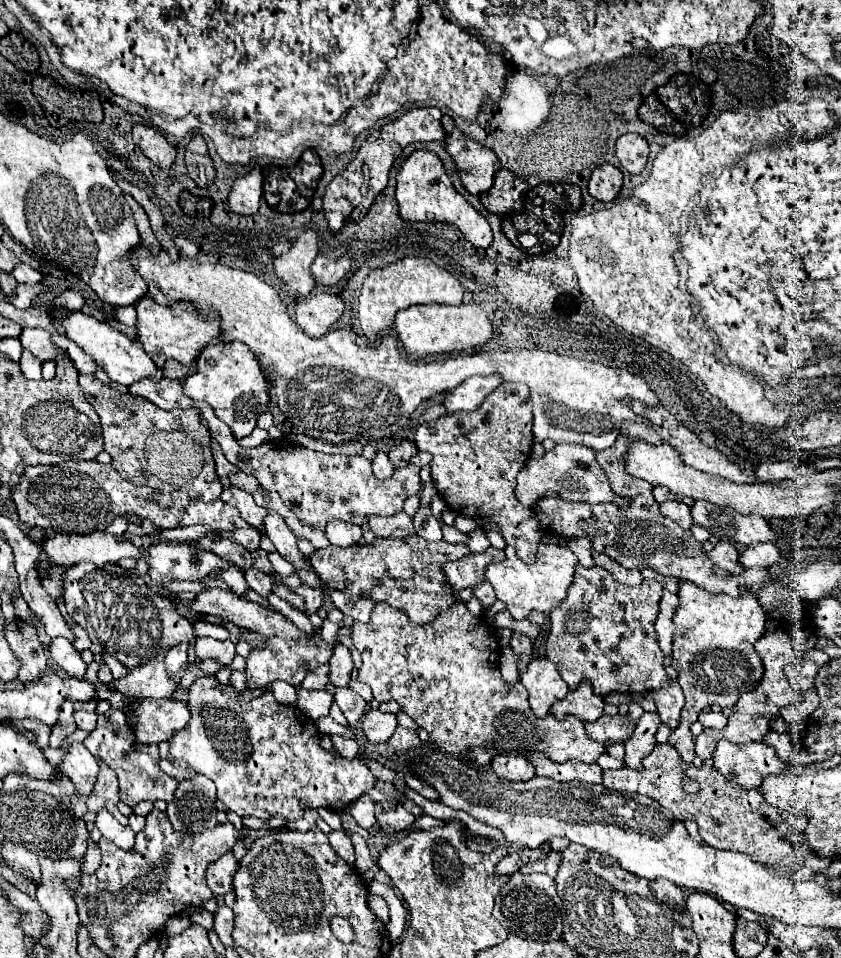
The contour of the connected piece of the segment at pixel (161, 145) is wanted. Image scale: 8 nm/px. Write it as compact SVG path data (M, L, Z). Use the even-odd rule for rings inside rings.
M136 124L132 130L136 146L160 168L170 168L176 158L176 150L168 144L168 140L150 126Z

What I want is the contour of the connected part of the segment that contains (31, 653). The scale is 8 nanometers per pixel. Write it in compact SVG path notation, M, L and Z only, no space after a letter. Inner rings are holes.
M14 618L12 622L6 622L4 636L14 654L22 660L22 670L18 680L22 684L34 682L38 674L46 668L46 652L38 640L36 628L20 618Z

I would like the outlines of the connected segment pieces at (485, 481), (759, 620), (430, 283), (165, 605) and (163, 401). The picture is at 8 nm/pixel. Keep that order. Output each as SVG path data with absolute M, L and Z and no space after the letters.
M520 382L502 384L474 412L452 412L452 414L440 416L434 422L420 424L414 440L416 440L418 450L430 452L434 456L430 462L432 480L434 480L434 486L438 488L440 496L448 504L448 508L462 516L470 516L470 518L484 518L484 516L494 518L494 522L500 524L500 532L502 532L506 544L516 548L516 554L520 560L524 560L526 564L532 564L536 558L536 546L542 538L542 530L536 520L536 514L530 508L522 506L518 502L518 498L514 496L516 476L518 476L520 468L524 468L524 464L528 462L532 444L534 444L532 402L530 402L528 386L520 384Z
M680 582L678 590L678 608L674 614L674 662L672 666L678 672L678 684L684 690L686 704L682 708L682 720L676 730L670 734L670 744L680 752L680 756L690 762L694 758L694 736L690 732L692 722L696 722L698 712L708 702L708 686L716 684L716 696L720 698L720 688L724 686L726 706L736 706L740 694L750 692L760 684L764 674L762 658L754 650L754 642L766 634L766 612L760 610L758 598L740 588L738 598L730 598L726 594L712 594L702 590L692 582Z
M408 256L396 264L388 264L384 268L372 270L364 284L362 284L362 294L360 294L360 306L358 306L358 320L360 326L370 342L376 340L376 334L390 328L394 322L394 314L398 310L404 310L414 304L428 304L428 302L438 302L438 304L462 304L464 288L454 278L448 270L436 266L428 258L416 258Z
M74 564L64 570L62 580L70 618L88 632L94 644L118 656L128 668L132 668L134 662L144 664L158 658L164 650L180 642L196 640L192 622L180 616L174 602L152 590L136 570L124 570L118 564Z
M148 378L130 384L128 392L134 396L144 396L152 400L156 406L164 410L187 409L196 406L202 416L208 420L210 434L218 440L222 446L224 456L230 464L234 464L238 470L256 476L262 488L276 490L284 504L300 518L302 524L314 526L324 530L330 520L342 520L350 524L366 524L366 516L378 514L378 516L394 516L402 512L404 500L412 494L418 494L420 484L420 468L408 464L404 468L398 468L392 478L388 480L376 480L372 472L372 464L366 464L364 456L344 456L344 454L320 454L316 450L304 448L294 442L286 440L270 440L256 448L242 448L230 434L230 428L216 418L210 404L190 400L184 394L183 385L177 379L162 378L160 382L152 382Z

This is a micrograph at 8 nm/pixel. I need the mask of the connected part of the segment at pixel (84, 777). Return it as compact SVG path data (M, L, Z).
M74 742L60 766L60 772L66 774L74 786L76 786L76 796L72 796L72 808L78 818L86 814L86 798L92 792L92 786L96 782L98 774L98 764L96 758L88 752L88 748L80 742Z

